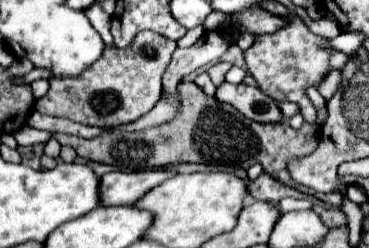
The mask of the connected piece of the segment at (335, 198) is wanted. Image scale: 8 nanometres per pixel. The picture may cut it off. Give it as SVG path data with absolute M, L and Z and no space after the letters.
M299 186L299 190L301 190L301 192L307 192L307 194L315 196L315 198L319 198L319 200L323 200L323 202L331 204L331 206L341 206L341 202L343 202L343 198L345 198L341 192L329 192L329 194L321 194L321 192L313 192L313 190L309 190L309 188L303 188L303 186Z

